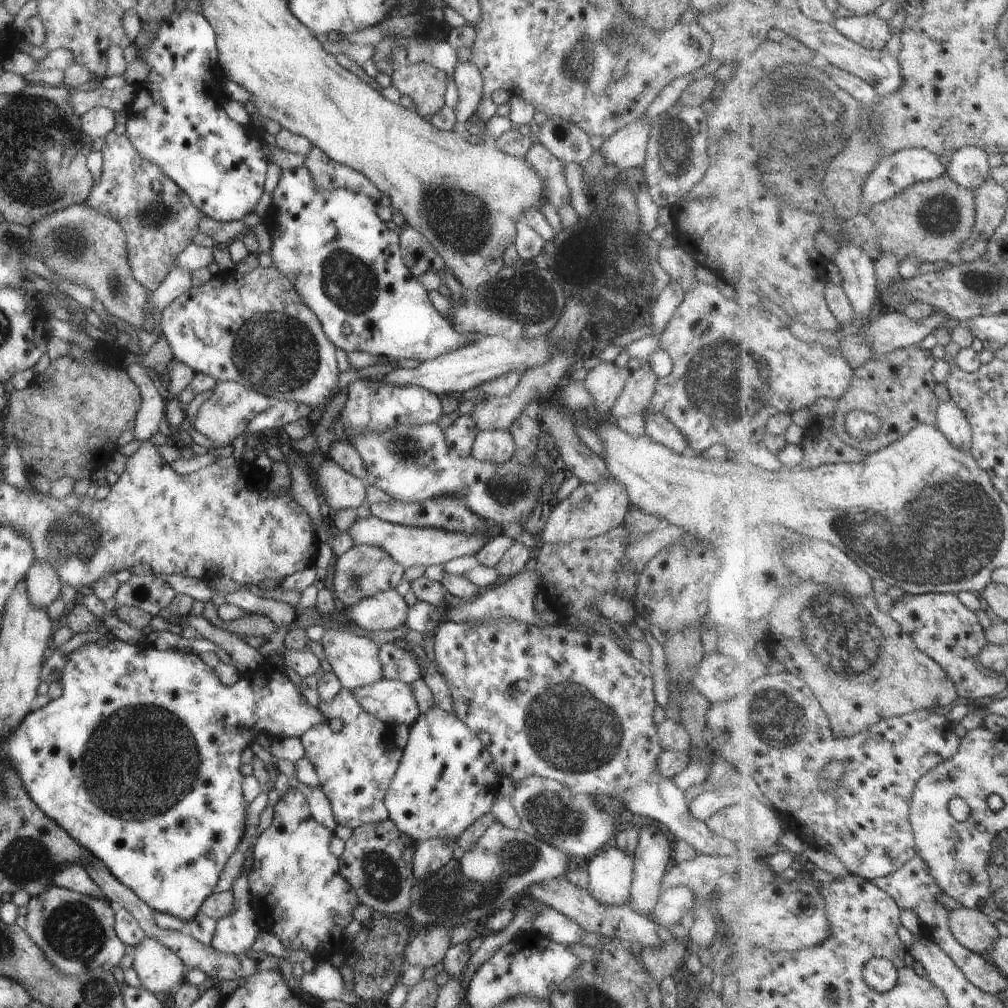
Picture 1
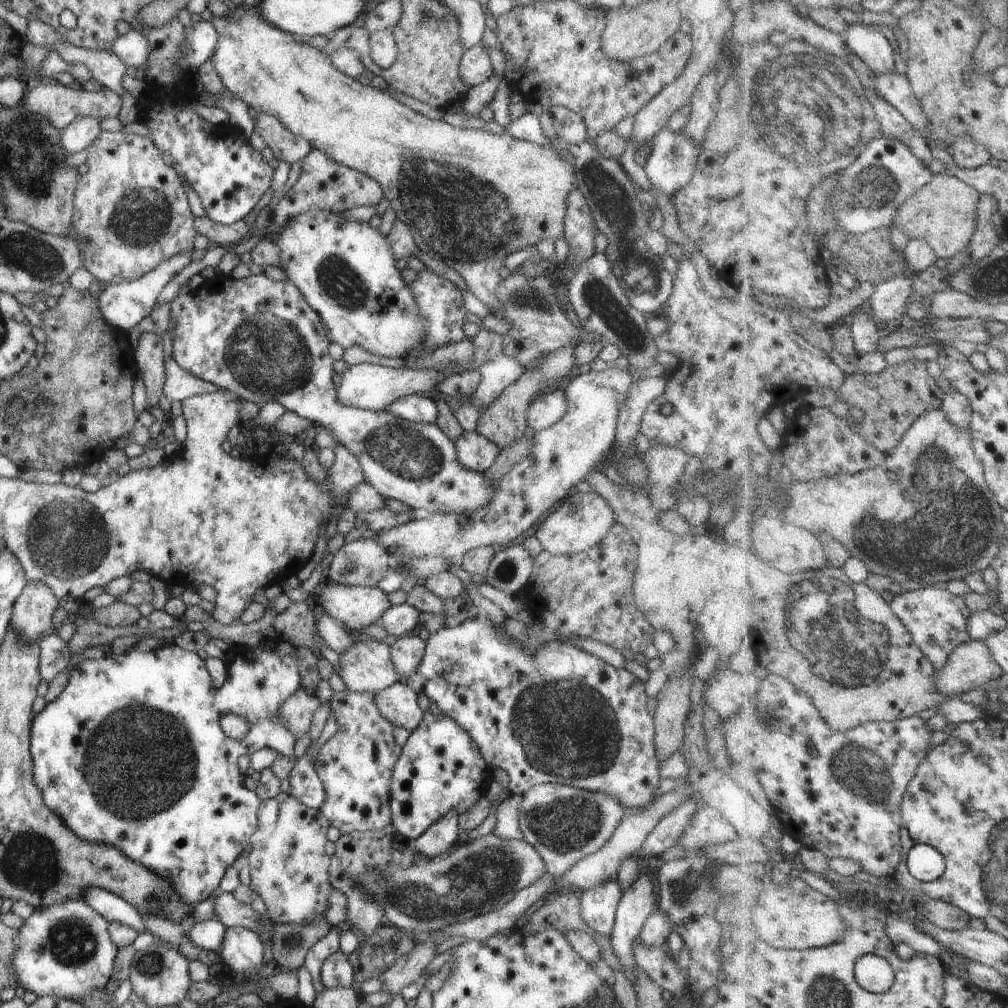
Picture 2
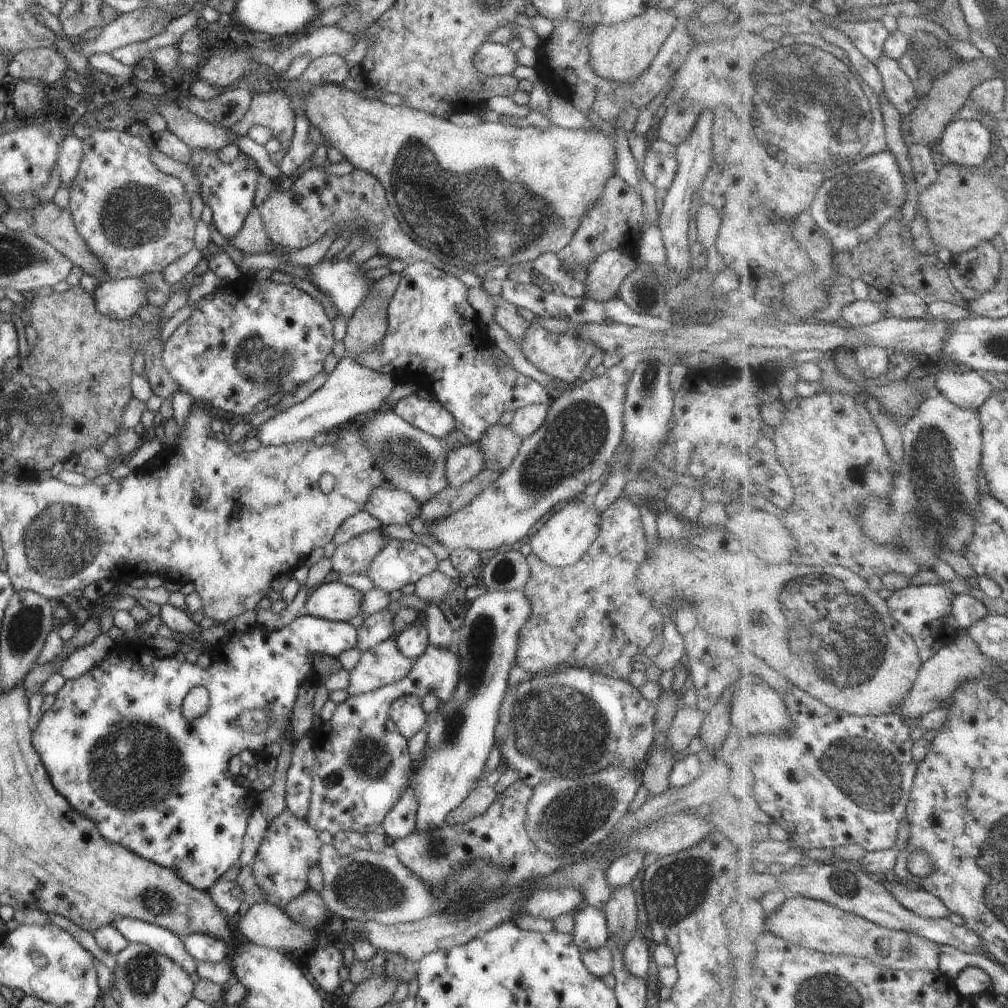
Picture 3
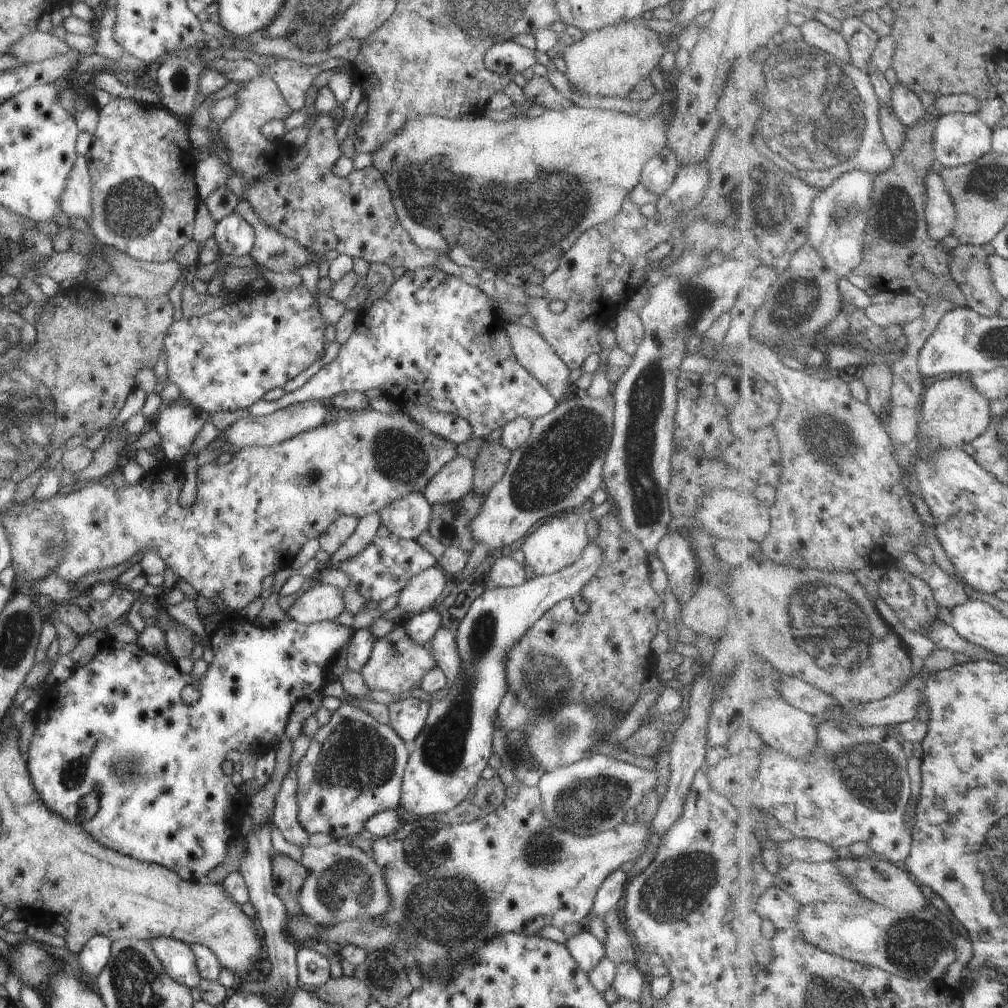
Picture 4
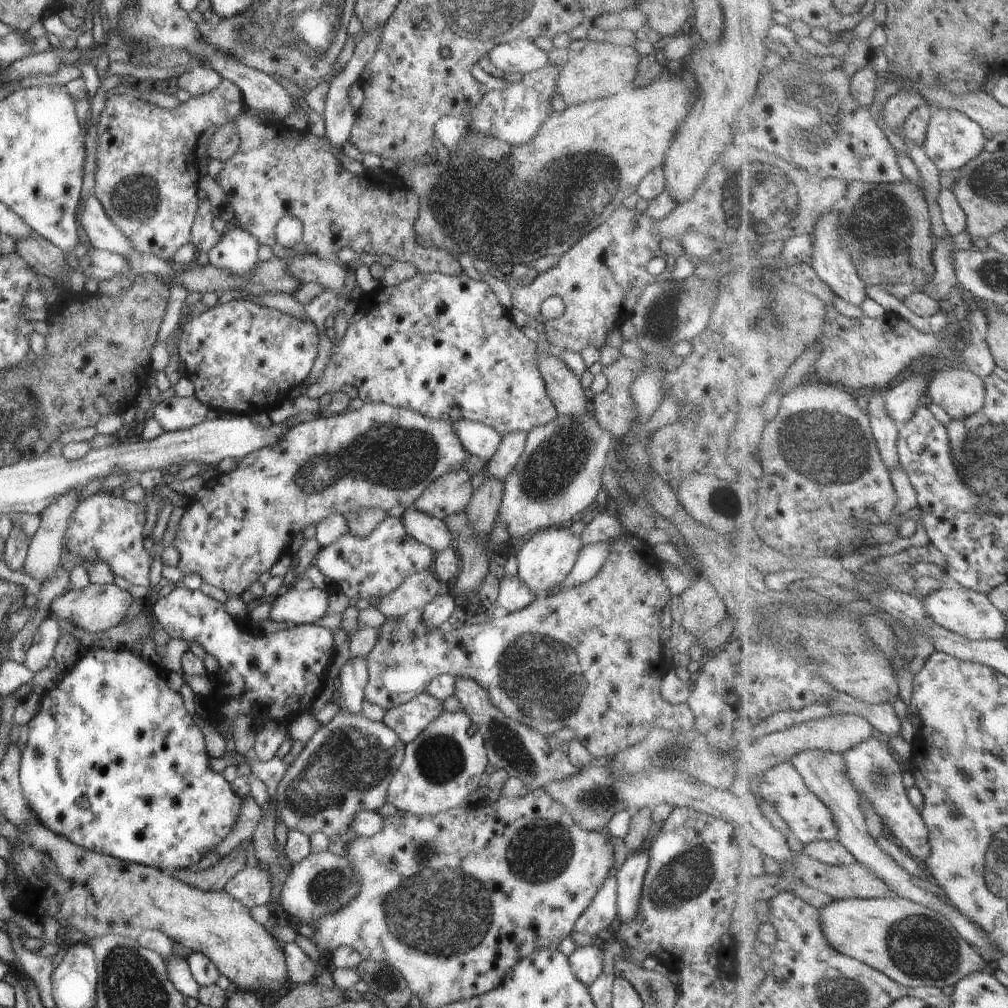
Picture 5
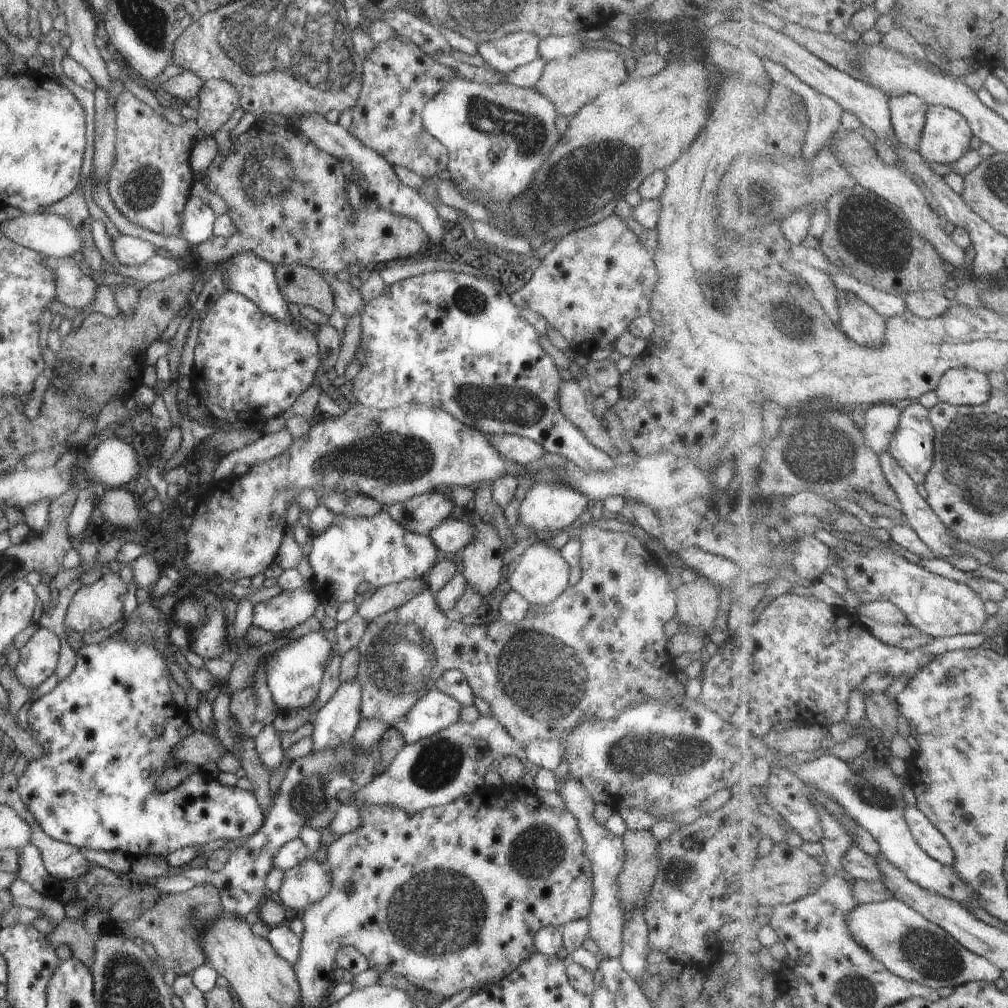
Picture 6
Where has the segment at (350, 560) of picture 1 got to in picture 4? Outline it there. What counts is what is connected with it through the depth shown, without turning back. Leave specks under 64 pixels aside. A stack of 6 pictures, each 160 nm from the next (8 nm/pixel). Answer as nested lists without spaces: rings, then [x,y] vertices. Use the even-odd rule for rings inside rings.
[[[369,513],[359,517],[355,530],[352,530],[347,540],[333,554],[330,554],[330,567],[336,567],[365,549],[374,539],[381,523],[379,513]]]

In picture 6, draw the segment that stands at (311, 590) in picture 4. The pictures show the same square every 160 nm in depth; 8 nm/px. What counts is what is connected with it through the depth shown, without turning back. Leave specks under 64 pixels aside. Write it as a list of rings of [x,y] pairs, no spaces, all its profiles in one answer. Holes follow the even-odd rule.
[[[307,590],[282,591],[267,600],[259,600],[252,608],[251,626],[270,632],[289,631],[299,625],[305,618],[313,615],[313,611],[317,608],[317,601],[321,600],[312,592]]]

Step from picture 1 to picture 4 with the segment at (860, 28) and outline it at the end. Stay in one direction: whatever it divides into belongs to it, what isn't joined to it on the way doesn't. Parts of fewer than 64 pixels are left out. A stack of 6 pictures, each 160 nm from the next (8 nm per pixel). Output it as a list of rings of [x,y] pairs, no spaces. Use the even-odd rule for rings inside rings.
[[[898,82],[892,88],[892,111],[906,127],[910,127],[926,119],[928,110],[923,108],[917,94]]]

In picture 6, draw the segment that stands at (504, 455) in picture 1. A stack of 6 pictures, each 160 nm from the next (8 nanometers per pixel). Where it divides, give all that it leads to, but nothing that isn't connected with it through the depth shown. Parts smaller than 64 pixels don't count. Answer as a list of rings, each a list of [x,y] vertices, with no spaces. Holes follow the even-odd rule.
[[[441,492],[411,496],[384,508],[392,520],[413,534],[429,536],[429,532],[449,518],[453,504]]]

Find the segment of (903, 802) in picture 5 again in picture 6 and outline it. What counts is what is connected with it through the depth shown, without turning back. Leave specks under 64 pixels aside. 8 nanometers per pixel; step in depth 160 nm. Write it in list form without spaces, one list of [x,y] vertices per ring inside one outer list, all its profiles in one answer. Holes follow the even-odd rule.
[[[907,805],[905,819],[915,840],[919,842],[925,853],[953,869],[955,852],[951,848],[949,840],[930,822],[930,819],[916,805]]]

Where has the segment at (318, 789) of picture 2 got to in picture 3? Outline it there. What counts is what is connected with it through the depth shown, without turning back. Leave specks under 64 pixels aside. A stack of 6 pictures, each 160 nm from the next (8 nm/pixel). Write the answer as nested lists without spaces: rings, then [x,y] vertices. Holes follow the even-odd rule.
[[[312,732],[295,742],[292,748],[291,761],[285,778],[285,810],[295,818],[305,819],[309,807],[311,787],[311,764],[313,764],[313,750],[311,750]]]

